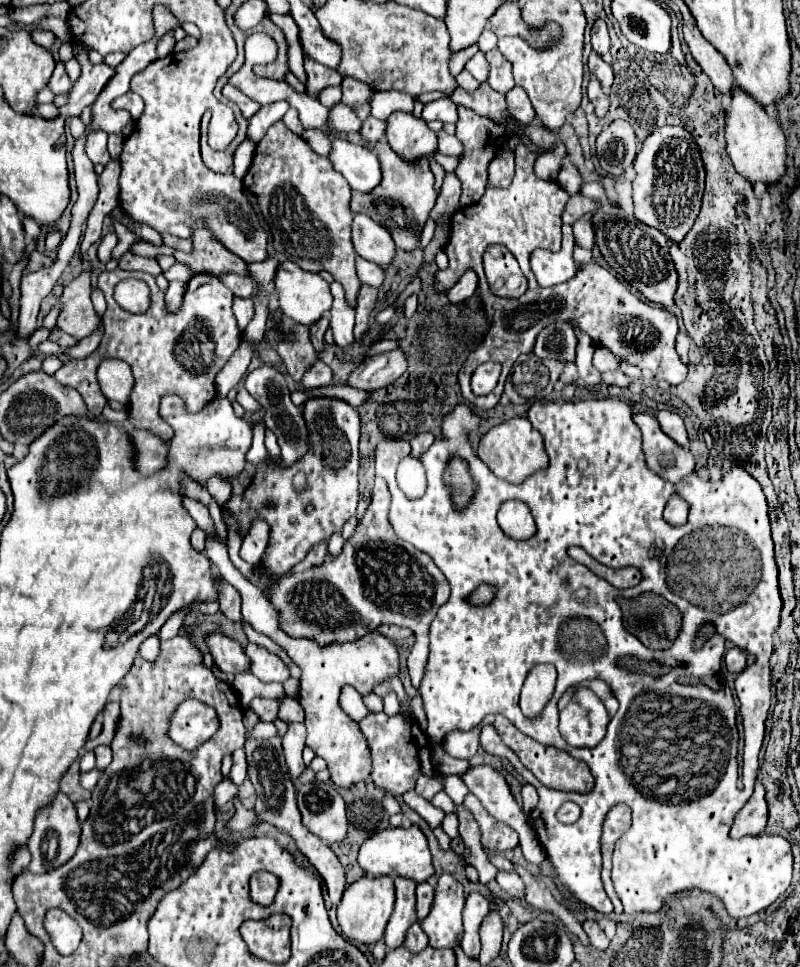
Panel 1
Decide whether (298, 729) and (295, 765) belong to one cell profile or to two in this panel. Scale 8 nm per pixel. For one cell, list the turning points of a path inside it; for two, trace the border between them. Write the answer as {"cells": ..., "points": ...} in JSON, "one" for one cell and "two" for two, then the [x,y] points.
{"cells":"one","points":[[294,747]]}

